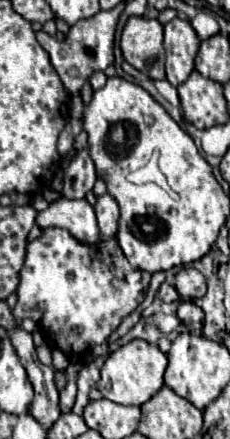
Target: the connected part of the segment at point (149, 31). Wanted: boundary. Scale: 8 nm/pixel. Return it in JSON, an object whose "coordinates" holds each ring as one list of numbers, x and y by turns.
{"coordinates":[[130,16,120,38,124,60,152,80,164,78,162,24,146,16]]}

